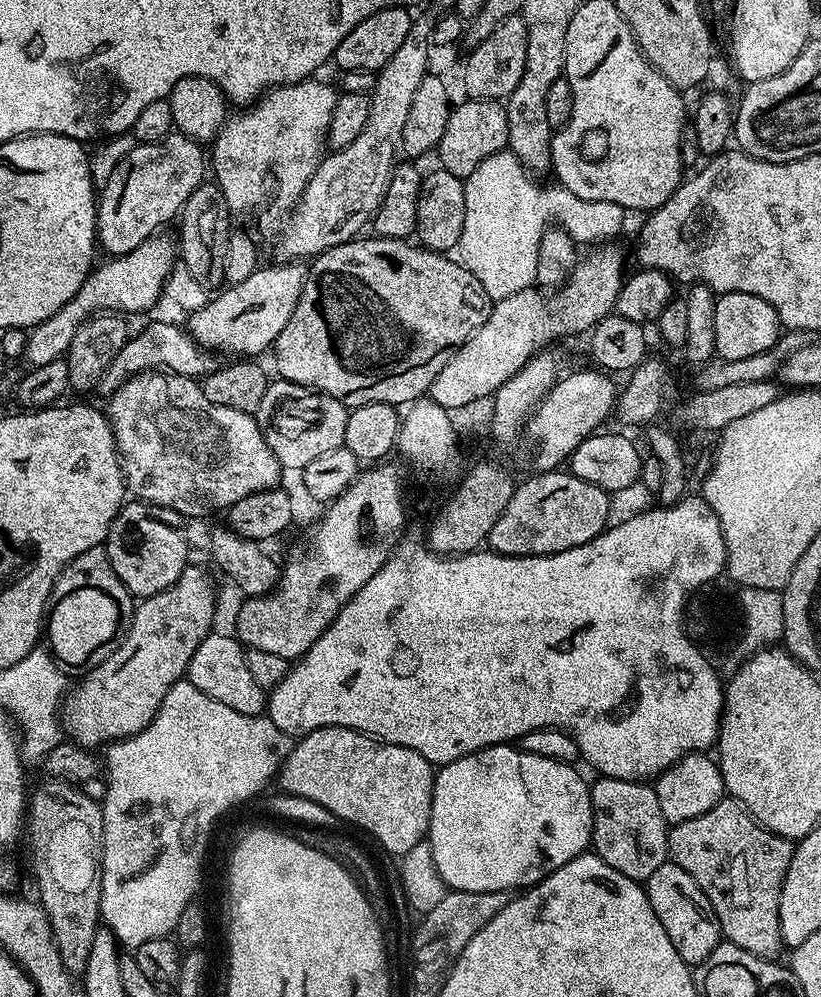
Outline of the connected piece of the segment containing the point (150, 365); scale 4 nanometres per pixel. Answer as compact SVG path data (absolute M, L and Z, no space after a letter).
M148 324L137 336L136 333L129 335L127 342L122 346L122 350L118 350L118 354L114 354L114 362L110 362L110 366L106 366L102 378L96 383L95 391L101 392L101 397L107 398L117 392L130 377L136 376L139 372L151 372L153 370L167 370L177 372L180 376L203 378L218 367L218 361L215 359L217 360L217 357L209 349L200 347L181 325L179 328L176 324Z

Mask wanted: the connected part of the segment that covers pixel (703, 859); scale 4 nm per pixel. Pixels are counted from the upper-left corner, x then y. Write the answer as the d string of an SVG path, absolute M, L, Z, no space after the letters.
M731 798L719 800L717 804L710 806L710 810L706 810L706 814L698 814L698 818L671 825L668 830L671 863L682 866L682 870L686 870L686 874L690 874L694 882L698 882L702 894L710 898L710 906L714 906L723 939L763 960L776 960L784 948L778 922L778 902L793 847L793 841L762 827L739 800Z

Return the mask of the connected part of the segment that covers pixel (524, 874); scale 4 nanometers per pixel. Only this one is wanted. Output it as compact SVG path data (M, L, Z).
M511 743L495 744L489 748L478 750L474 754L466 754L454 762L443 765L435 773L432 782L432 809L426 843L432 847L434 866L438 866L438 874L444 879L449 889L458 891L508 891L527 890L533 884L545 880L554 870L566 866L574 858L585 855L592 843L592 794L589 781L583 780L571 764L554 762L550 758L542 758L538 754L524 752L519 746Z

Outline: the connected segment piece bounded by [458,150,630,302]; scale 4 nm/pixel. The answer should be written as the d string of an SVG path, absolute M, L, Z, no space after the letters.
M510 150L490 154L490 158L486 158L486 162L482 162L482 166L478 166L478 170L474 170L474 174L464 180L466 223L462 226L458 260L470 270L470 274L474 274L478 282L482 282L486 294L493 302L510 298L510 294L518 294L536 284L538 246L542 242L542 234L550 226L559 225L577 245L592 246L597 242L615 239L628 224L629 209L618 206L618 202L594 202L578 198L578 194L570 194L570 190L561 188L559 183L551 182L543 188L536 180L539 179L533 178Z

